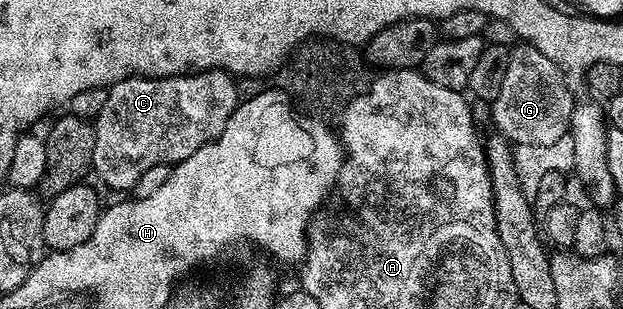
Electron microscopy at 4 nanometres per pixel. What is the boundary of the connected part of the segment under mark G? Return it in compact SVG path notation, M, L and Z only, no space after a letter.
M530 44L510 47L509 68L497 100L490 103L491 118L500 135L515 146L521 144L554 144L568 137L571 113L577 98L571 94L566 78L554 58L545 56Z

